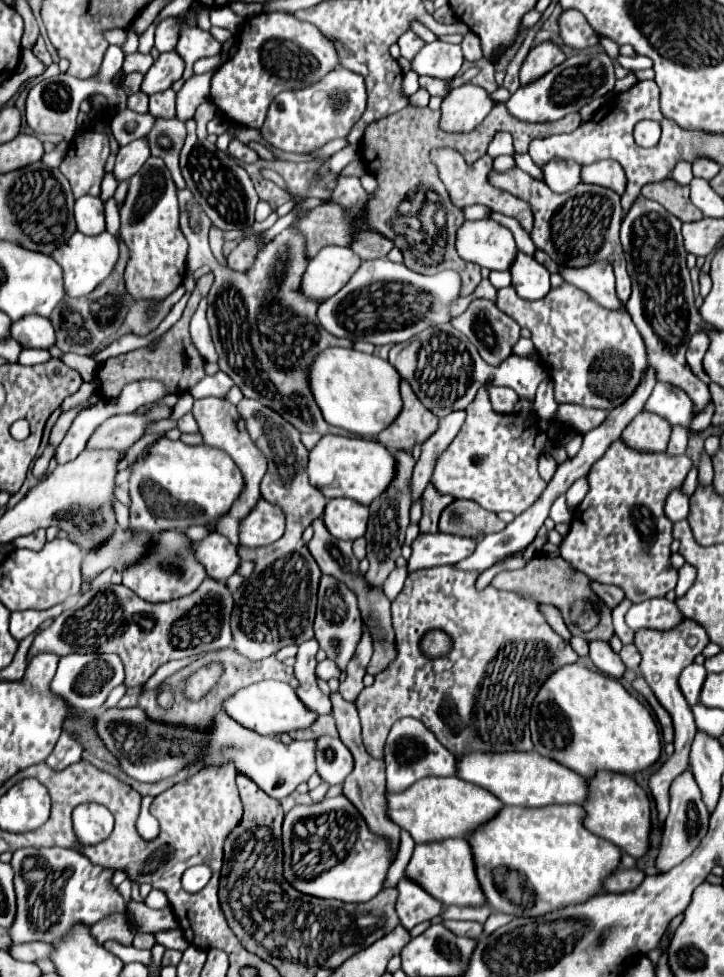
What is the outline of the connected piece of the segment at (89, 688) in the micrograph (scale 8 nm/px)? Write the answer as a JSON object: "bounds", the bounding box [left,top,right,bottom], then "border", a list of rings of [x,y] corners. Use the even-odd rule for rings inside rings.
{"bounds":[50,654,124,712],"border":[[[68,654],[60,658],[58,672],[50,682],[50,690],[78,712],[94,712],[102,708],[108,694],[120,686],[122,680],[124,666],[116,654]]]}

